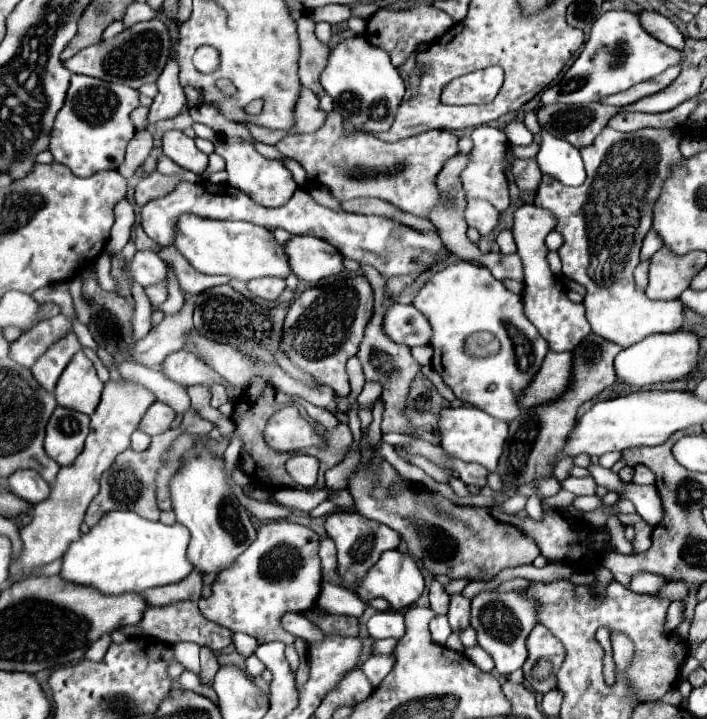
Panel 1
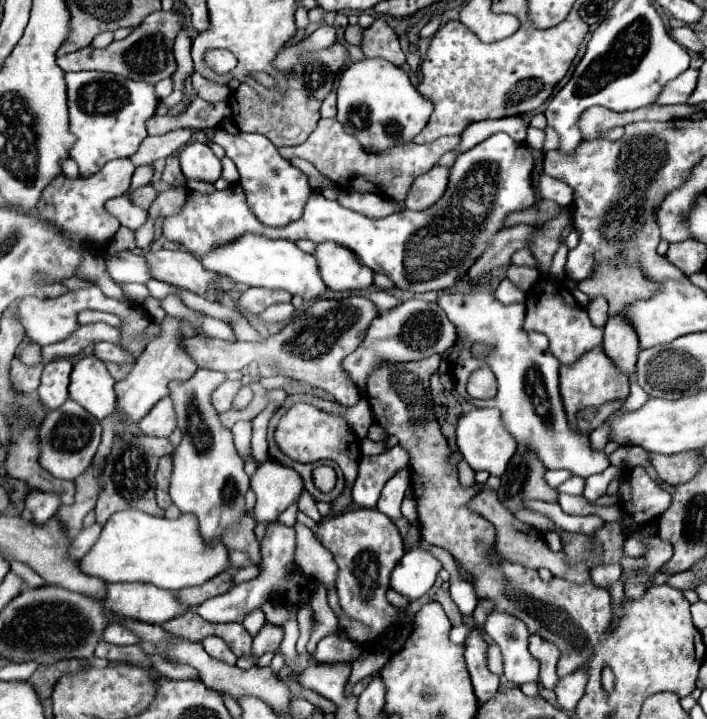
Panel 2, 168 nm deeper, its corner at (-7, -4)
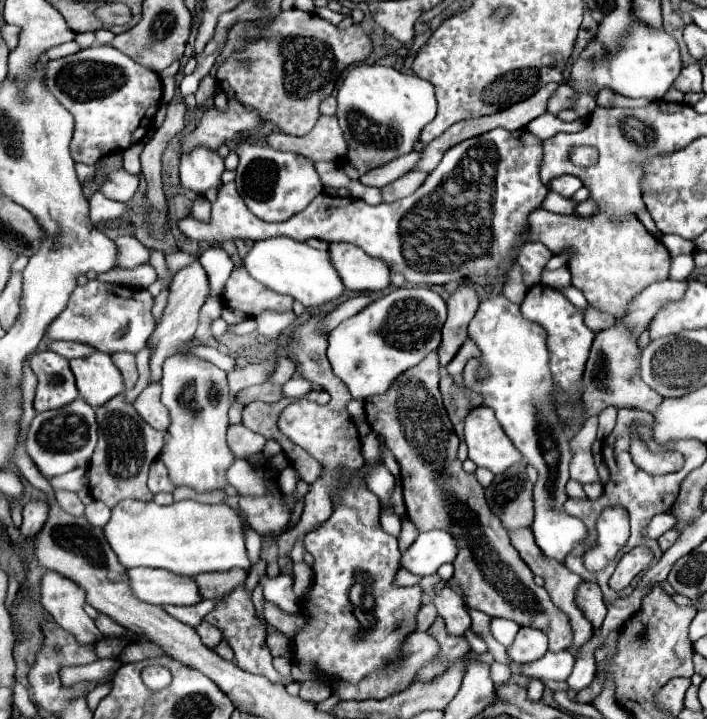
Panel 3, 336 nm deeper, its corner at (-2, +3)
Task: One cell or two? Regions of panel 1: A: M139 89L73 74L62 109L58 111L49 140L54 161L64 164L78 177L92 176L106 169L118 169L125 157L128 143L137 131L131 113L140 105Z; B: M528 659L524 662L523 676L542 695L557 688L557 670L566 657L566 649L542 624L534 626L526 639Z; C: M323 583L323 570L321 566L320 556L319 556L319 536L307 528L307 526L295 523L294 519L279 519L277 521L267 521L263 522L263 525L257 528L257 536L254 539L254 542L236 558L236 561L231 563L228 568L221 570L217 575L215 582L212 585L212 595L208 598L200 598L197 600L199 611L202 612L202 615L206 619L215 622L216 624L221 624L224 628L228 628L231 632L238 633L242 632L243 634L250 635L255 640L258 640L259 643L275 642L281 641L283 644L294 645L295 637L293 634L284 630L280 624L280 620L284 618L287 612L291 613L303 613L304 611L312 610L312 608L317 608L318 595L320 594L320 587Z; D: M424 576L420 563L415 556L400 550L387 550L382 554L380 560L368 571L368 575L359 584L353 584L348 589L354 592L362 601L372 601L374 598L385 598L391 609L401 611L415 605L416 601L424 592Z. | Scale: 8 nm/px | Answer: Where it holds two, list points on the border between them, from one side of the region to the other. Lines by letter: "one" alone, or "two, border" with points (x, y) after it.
A: one
B: one
C: one
D: one

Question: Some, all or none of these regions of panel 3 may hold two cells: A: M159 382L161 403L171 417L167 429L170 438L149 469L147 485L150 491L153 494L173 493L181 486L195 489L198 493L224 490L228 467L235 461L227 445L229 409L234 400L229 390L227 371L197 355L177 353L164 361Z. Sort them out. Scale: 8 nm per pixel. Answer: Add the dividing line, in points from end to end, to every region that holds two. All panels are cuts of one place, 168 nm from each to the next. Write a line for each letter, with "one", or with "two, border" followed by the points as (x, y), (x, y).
A: two, border (159, 457), (167, 469), (169, 479), (177, 486)

